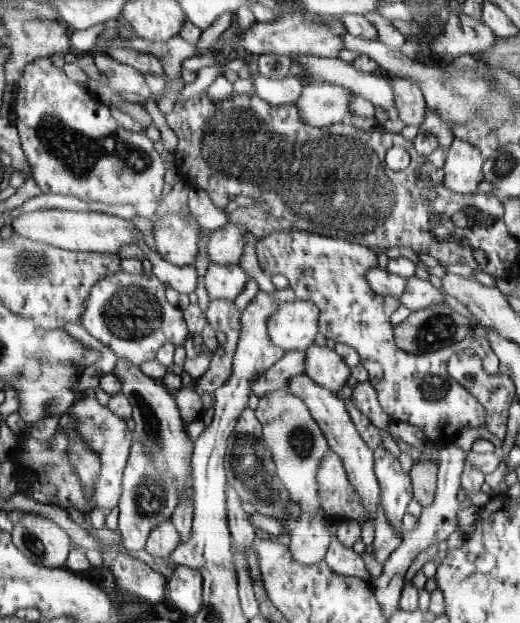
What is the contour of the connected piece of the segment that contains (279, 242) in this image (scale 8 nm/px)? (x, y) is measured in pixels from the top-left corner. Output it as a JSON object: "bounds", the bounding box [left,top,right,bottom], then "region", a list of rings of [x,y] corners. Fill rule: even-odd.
{"bounds":[255,229,499,445],"region":[[[302,229],[289,231],[274,231],[264,239],[255,243],[255,252],[259,267],[267,275],[282,274],[288,279],[289,288],[295,292],[296,298],[313,302],[319,308],[320,332],[326,339],[350,346],[360,356],[361,367],[368,371],[368,382],[376,390],[380,407],[388,414],[393,422],[410,423],[421,429],[426,440],[451,445],[455,435],[463,428],[474,428],[484,425],[486,410],[483,405],[464,386],[461,386],[449,374],[449,360],[456,350],[468,348],[474,351],[477,361],[482,363],[486,374],[494,375],[499,372],[499,359],[490,347],[486,337],[467,336],[457,345],[426,355],[412,355],[396,347],[393,337],[390,316],[401,305],[398,297],[382,295],[370,288],[367,272],[372,267],[379,266],[379,257],[373,247],[359,241],[345,241],[336,237],[322,236]]]}

